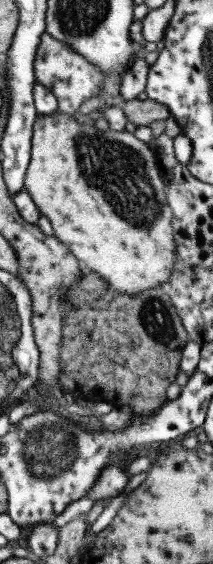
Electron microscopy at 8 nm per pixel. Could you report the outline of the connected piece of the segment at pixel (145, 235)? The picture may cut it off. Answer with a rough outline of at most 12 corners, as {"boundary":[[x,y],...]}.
{"boundary":[[59,111],[24,189],[83,272],[170,281],[167,186],[148,143]]}

